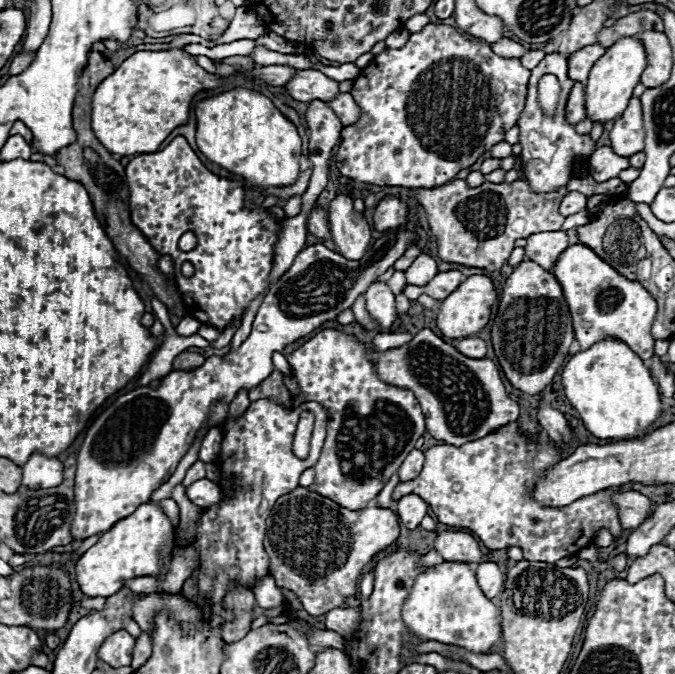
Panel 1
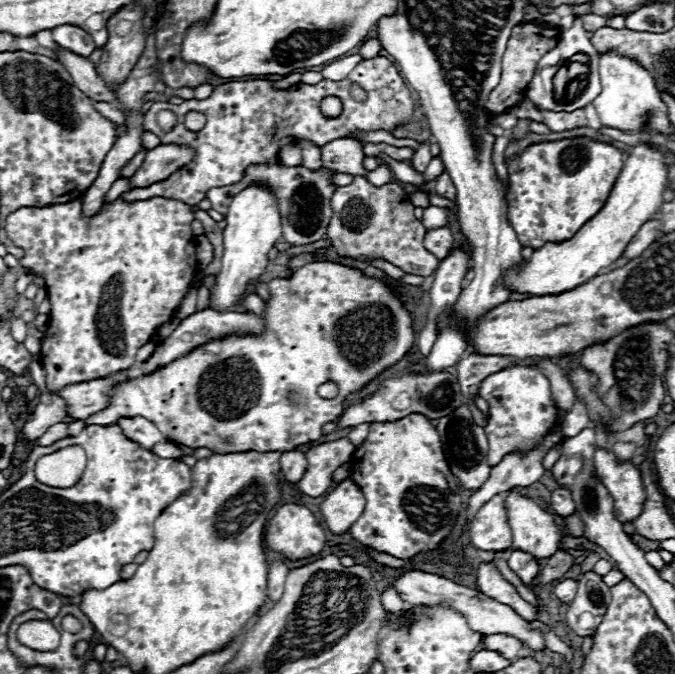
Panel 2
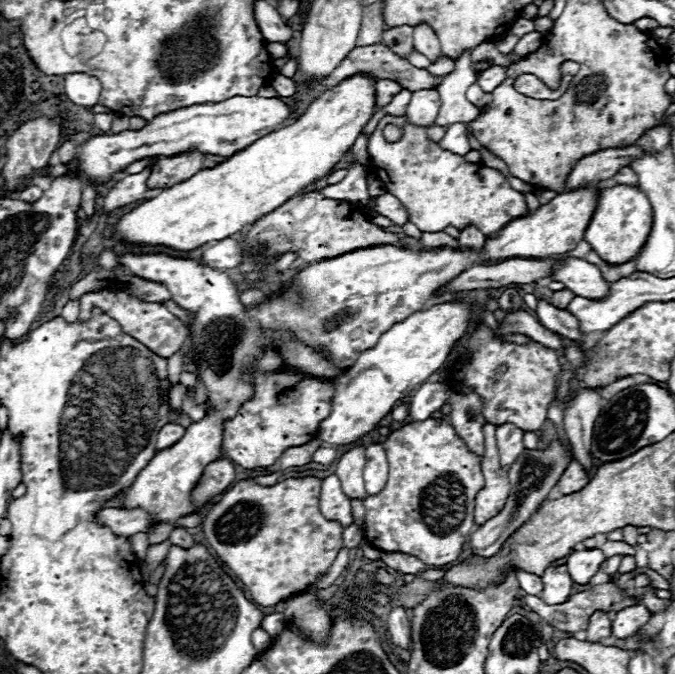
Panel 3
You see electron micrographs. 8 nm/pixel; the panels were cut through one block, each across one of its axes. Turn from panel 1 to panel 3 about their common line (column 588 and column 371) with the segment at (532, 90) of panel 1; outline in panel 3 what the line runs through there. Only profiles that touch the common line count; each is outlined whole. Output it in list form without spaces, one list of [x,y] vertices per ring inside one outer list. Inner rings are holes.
[[[384,116],[380,120],[380,130],[374,130],[368,140],[368,154],[372,156],[376,176],[384,184],[384,190],[394,194],[408,208],[410,222],[422,232],[442,232],[446,226],[458,230],[476,226],[486,236],[498,236],[508,222],[530,212],[524,194],[514,190],[498,170],[468,164],[464,156],[442,150],[436,142],[426,138],[426,128],[410,126],[404,116]],[[386,124],[402,128],[398,142],[386,142]]]

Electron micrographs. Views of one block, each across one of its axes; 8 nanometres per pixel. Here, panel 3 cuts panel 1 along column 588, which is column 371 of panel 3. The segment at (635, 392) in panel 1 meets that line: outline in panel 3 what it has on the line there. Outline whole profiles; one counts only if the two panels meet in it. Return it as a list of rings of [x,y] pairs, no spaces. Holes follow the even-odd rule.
[[[434,304],[428,310],[414,312],[402,322],[392,324],[392,328],[380,336],[374,348],[360,354],[356,364],[350,366],[346,374],[332,378],[332,412],[320,422],[316,438],[332,446],[342,446],[354,444],[370,434],[392,410],[392,406],[396,406],[396,402],[406,398],[446,362],[446,356],[454,348],[456,340],[466,334],[472,310],[472,304]]]

